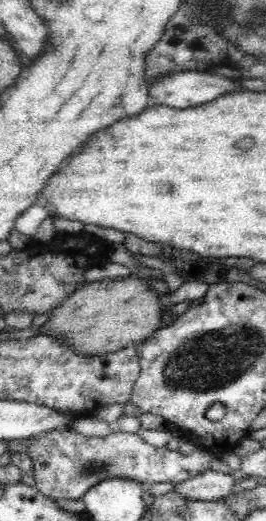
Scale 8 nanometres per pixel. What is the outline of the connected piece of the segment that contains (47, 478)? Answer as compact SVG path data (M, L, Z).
M71 428L43 432L29 438L28 448L27 455L33 459L36 487L50 499L79 500L91 486L116 477L138 480L146 486L154 482L183 482L207 471L212 459L204 450L182 456L178 451L169 451L166 446L153 447L136 434L125 434L118 429L104 438L88 438Z

